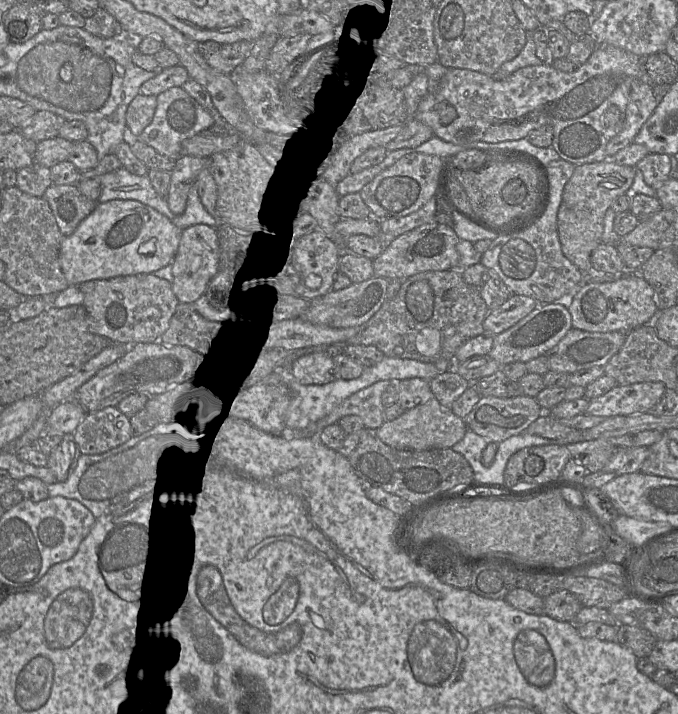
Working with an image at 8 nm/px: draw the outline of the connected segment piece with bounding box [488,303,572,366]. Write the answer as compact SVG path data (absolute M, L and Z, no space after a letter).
M539 303L537 307L516 324L494 336L488 355L501 366L512 362L526 363L541 355L546 355L572 328L568 308L560 303Z

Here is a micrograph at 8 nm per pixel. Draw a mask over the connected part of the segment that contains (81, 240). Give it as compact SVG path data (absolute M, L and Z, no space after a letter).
M110 200L97 203L94 210L80 222L71 235L63 236L59 253L61 269L69 285L75 286L90 280L153 273L172 263L181 232L169 218L140 201Z

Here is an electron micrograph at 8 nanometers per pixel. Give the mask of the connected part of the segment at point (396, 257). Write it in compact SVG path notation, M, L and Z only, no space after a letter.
M438 223L424 224L396 237L373 260L375 277L403 280L425 271L460 270L460 257L456 246L459 238L452 228Z

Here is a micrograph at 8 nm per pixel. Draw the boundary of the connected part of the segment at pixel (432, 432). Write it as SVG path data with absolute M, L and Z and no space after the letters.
M432 397L428 402L406 410L395 420L385 421L377 429L377 435L383 443L391 448L421 451L436 448L452 448L453 445L463 439L467 429L463 419L456 416L451 409L444 409Z

